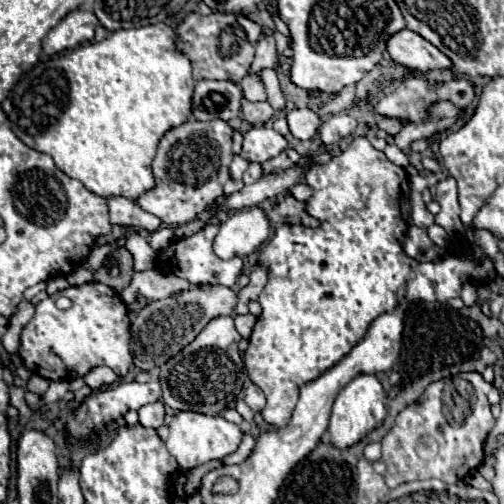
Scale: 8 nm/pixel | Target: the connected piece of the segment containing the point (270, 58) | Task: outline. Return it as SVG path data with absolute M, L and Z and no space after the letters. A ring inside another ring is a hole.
M264 35L256 43L256 57L252 63L252 71L262 71L264 67L276 67L278 65L278 55L276 55L276 43L274 35Z

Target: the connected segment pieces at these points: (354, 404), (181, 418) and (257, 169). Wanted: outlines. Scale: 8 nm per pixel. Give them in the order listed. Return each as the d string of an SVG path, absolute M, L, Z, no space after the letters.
M358 375L352 379L336 397L334 407L332 407L332 417L328 425L330 433L330 443L336 449L348 449L362 441L368 433L372 433L376 427L382 425L386 417L386 407L384 407L384 391L380 381L374 375Z
M192 411L176 413L168 427L170 427L170 437L166 441L166 447L168 447L170 455L178 461L182 471L188 471L192 467L198 467L198 465L214 461L214 459L218 459L218 461L224 459L226 455L230 455L238 449L242 437L244 437L244 431L236 423L230 423L220 415L208 417L208 415L192 413Z
M250 163L250 167L246 169L242 181L244 181L244 185L252 185L252 183L256 183L260 177L262 177L262 167L260 167L260 163Z

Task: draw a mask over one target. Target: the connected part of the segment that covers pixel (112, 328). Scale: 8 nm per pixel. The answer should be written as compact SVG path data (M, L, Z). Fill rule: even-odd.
M84 283L80 287L68 287L60 293L56 293L54 297L46 297L44 301L40 301L36 305L36 313L30 319L30 323L22 329L22 337L20 337L20 357L24 361L24 365L40 375L46 377L50 381L56 379L76 379L76 377L84 377L90 369L106 365L110 367L118 377L126 377L130 365L132 365L132 355L130 355L130 319L128 319L128 309L124 305L124 301L120 299L120 295L102 285L102 283ZM56 297L68 297L72 301L70 309L58 309L56 307Z

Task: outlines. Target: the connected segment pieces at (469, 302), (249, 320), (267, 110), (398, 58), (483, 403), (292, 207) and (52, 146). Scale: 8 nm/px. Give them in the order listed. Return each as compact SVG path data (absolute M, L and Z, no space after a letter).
M473 281L463 286L460 298L463 300L465 306L472 306L476 303L477 300L476 288L477 284Z
M246 313L246 315L236 315L236 329L238 329L238 333L240 333L244 339L250 337L254 323L256 323L256 317L250 315L250 313Z
M242 99L242 113L244 119L252 125L260 125L260 123L268 123L274 117L274 109L270 107L268 101L264 103L250 103L246 99Z
M402 29L398 35L390 37L386 43L388 55L402 67L410 71L434 71L434 69L452 69L452 61L438 51L430 41L422 39L410 29Z
M442 379L432 383L418 405L406 407L392 427L392 431L382 441L382 461L386 463L386 485L390 489L418 479L442 479L444 483L458 483L460 479L472 475L484 457L484 439L494 427L494 417L490 413L490 403L486 391L490 383L482 379L482 393L476 391L476 401L460 397L452 379Z
M286 195L284 201L278 203L274 211L270 211L270 219L276 221L276 223L280 223L280 219L282 219L282 223L294 223L296 215L300 217L302 225L306 225L306 227L320 227L318 219L314 219L314 217L308 215L306 205L302 201L296 201L292 195Z
M156 23L156 25L146 25L146 27L138 27L138 29L120 29L110 33L104 41L100 43L86 43L80 45L78 49L66 51L60 57L50 57L46 63L38 63L34 65L20 81L18 85L12 89L12 111L10 111L10 123L12 123L12 131L16 133L16 137L26 143L28 147L46 153L54 159L56 167L60 171L64 171L68 177L78 179L84 183L86 189L90 189L92 193L100 195L100 197L126 197L130 201L136 201L142 193L154 189L154 177L152 177L152 159L156 155L156 147L158 141L162 139L162 135L166 131L170 131L172 127L178 127L182 123L186 123L192 117L192 93L194 93L194 85L196 81L192 79L192 67L190 67L190 59L180 53L176 49L176 31L172 27L168 27L166 23Z

